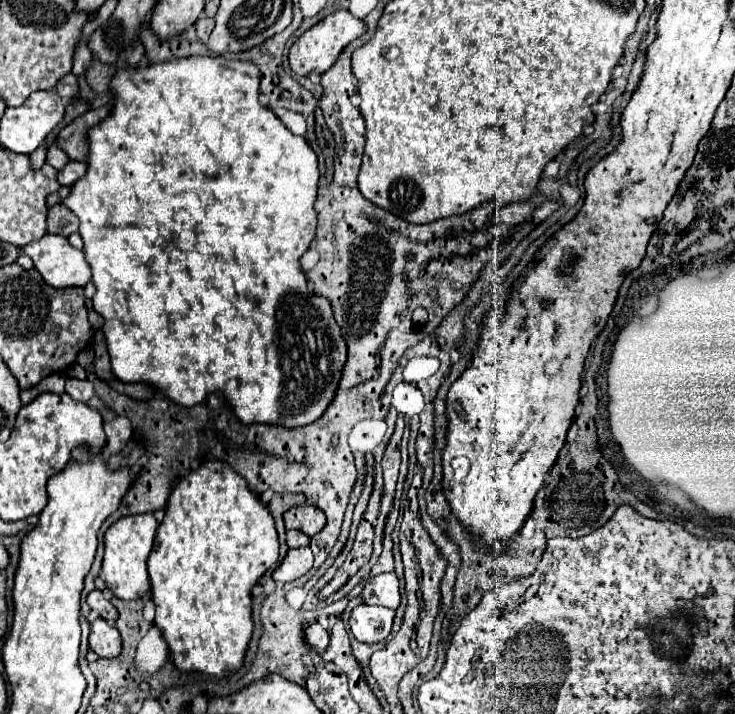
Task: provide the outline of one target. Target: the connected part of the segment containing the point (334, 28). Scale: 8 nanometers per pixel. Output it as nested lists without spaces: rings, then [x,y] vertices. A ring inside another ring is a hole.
[[[337,10],[333,12],[331,16],[327,16],[325,20],[321,20],[317,26],[313,26],[311,30],[307,30],[289,50],[289,64],[291,64],[291,70],[297,74],[297,76],[309,76],[311,72],[317,72],[317,74],[323,74],[327,72],[335,60],[339,58],[339,54],[343,52],[343,48],[347,44],[351,44],[355,38],[359,38],[361,34],[365,34],[365,22],[353,18],[351,12],[347,10]]]

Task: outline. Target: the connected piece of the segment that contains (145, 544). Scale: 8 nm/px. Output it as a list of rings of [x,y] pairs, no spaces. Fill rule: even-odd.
[[[137,514],[137,516],[125,516],[117,520],[105,532],[105,556],[103,556],[101,578],[105,580],[113,596],[123,600],[135,600],[135,598],[141,598],[145,592],[149,592],[147,558],[153,550],[157,528],[159,524],[153,514]]]

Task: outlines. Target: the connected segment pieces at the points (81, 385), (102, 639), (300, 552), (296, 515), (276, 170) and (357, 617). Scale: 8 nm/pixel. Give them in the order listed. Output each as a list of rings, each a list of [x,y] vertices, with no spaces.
[[[67,378],[65,392],[77,400],[77,402],[87,402],[93,396],[93,384],[89,380],[77,380],[77,378]]]
[[[97,618],[91,624],[89,648],[101,658],[115,658],[121,654],[121,634],[115,626],[107,624],[103,618]]]
[[[295,548],[289,550],[285,560],[281,562],[281,566],[273,572],[273,580],[287,584],[293,582],[297,578],[301,578],[303,574],[307,574],[313,566],[313,552],[311,548]]]
[[[299,506],[289,508],[283,514],[287,530],[299,530],[307,536],[315,536],[325,526],[325,514],[317,506]]]
[[[191,56],[191,58],[179,58],[179,60],[171,60],[171,62],[163,62],[163,64],[149,64],[143,68],[125,68],[119,70],[113,76],[113,96],[115,96],[115,104],[113,104],[113,112],[107,120],[103,120],[103,124],[97,124],[91,132],[89,132],[89,170],[87,176],[83,176],[83,180],[77,180],[71,188],[71,194],[63,200],[63,204],[79,218],[81,226],[79,226],[79,234],[85,242],[85,258],[87,264],[91,268],[91,282],[93,282],[97,292],[92,298],[93,308],[97,314],[103,316],[103,334],[105,334],[105,342],[107,342],[107,350],[109,350],[109,358],[111,358],[111,372],[115,378],[119,378],[121,382],[143,382],[159,392],[163,392],[165,398],[169,398],[175,404],[181,404],[185,408],[191,408],[195,404],[201,404],[207,400],[209,394],[221,394],[223,400],[231,406],[231,410],[235,412],[237,420],[241,424],[273,424],[273,426],[283,426],[283,428],[299,428],[299,426],[307,426],[313,424],[315,420],[319,420],[325,410],[329,408],[329,404],[333,402],[337,388],[339,388],[339,380],[343,376],[343,368],[347,362],[347,342],[343,340],[341,328],[333,318],[331,312],[331,302],[315,292],[309,292],[307,288],[307,278],[305,272],[301,268],[299,258],[309,250],[311,242],[315,240],[317,234],[317,214],[313,210],[315,198],[317,198],[317,184],[319,184],[319,164],[317,164],[317,154],[313,152],[313,148],[309,146],[309,142],[303,136],[295,136],[293,132],[289,132],[285,128],[285,124],[271,114],[269,108],[261,106],[257,96],[259,96],[259,70],[253,62],[239,62],[239,60],[225,60],[225,58],[209,58],[209,56]]]
[[[361,604],[351,612],[351,634],[363,644],[383,642],[391,634],[395,610]]]

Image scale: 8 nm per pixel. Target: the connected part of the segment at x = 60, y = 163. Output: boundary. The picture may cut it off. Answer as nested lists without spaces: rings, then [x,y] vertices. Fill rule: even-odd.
[[[53,142],[53,144],[49,146],[49,152],[47,152],[47,164],[51,164],[51,166],[57,168],[57,170],[61,170],[67,162],[69,162],[69,156]]]

